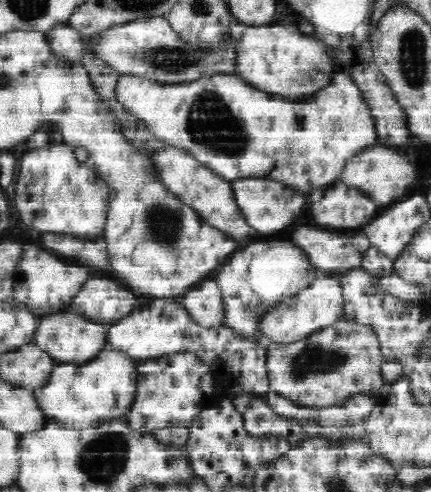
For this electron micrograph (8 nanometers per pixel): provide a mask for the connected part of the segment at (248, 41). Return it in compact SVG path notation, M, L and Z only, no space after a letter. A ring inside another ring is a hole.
M292 24L258 25L243 27L239 32L238 46L239 66L234 75L244 78L254 89L274 93L288 100L302 102L317 91L332 83L337 69L330 58L329 50L314 35L306 35ZM316 70L316 77L308 78L308 74Z

